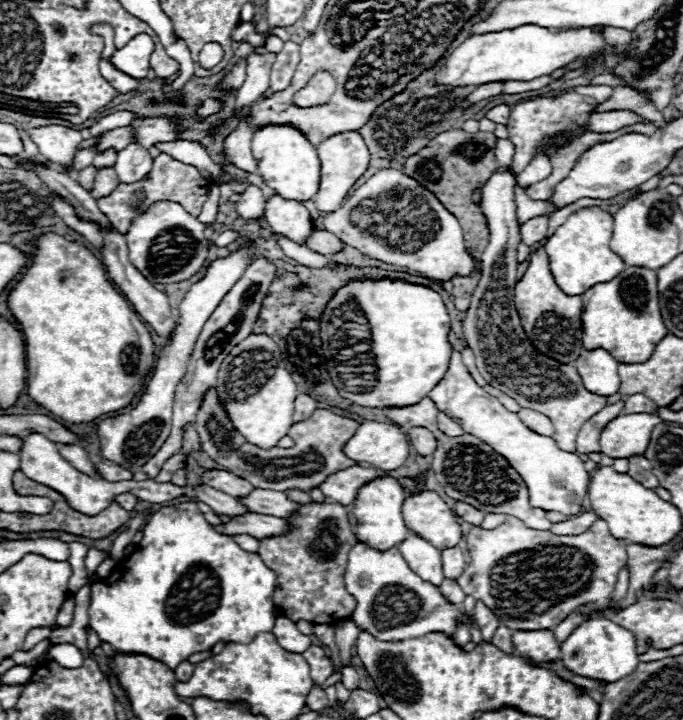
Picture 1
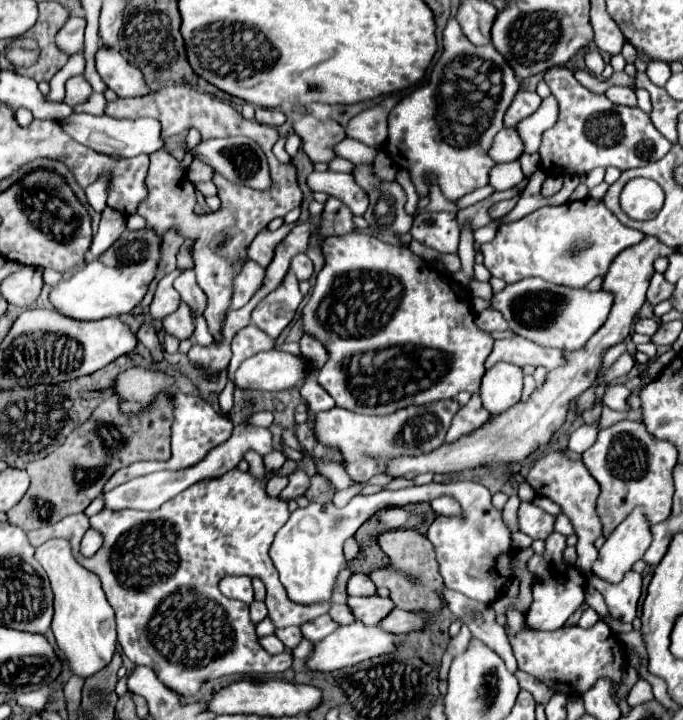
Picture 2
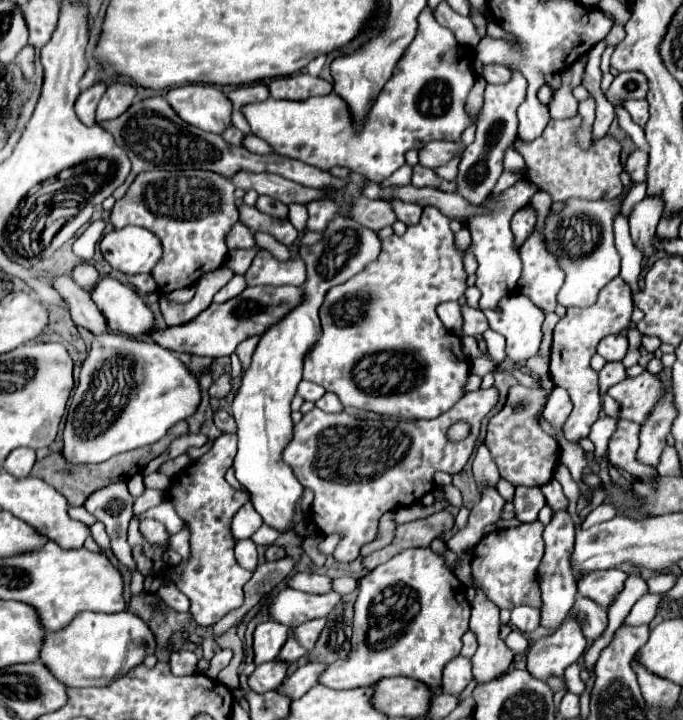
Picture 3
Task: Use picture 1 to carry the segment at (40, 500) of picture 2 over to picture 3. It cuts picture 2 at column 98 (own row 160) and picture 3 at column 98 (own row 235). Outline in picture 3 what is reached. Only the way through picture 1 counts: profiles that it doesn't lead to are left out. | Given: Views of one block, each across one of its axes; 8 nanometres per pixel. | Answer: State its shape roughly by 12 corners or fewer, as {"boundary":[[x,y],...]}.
{"boundary":[[178,422],[152,446],[100,464],[68,464],[62,452],[38,460],[32,476],[66,496],[70,506],[126,482],[188,434]]}

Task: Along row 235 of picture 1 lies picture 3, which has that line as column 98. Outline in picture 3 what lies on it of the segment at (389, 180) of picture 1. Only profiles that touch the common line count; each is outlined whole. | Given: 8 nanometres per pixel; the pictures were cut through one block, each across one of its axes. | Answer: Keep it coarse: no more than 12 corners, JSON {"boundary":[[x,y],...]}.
{"boundary":[[94,336],[64,456],[98,464],[150,446],[198,410],[170,350]]}

